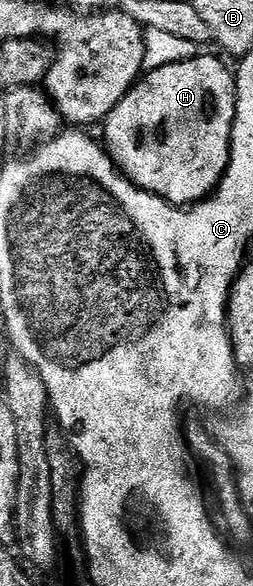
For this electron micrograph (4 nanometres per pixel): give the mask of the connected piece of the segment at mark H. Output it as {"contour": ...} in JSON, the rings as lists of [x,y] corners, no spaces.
{"contour":[[[200,55],[188,61],[169,63],[165,67],[150,70],[146,75],[140,76],[135,86],[121,99],[121,103],[117,103],[117,107],[113,107],[113,111],[107,117],[107,120],[102,122],[101,130],[103,129],[104,138],[102,137],[102,140],[105,142],[107,153],[111,156],[111,162],[114,163],[115,168],[118,169],[124,177],[128,177],[138,189],[144,189],[153,195],[157,195],[161,199],[165,199],[170,205],[186,207],[188,205],[194,205],[196,201],[206,201],[207,198],[215,192],[215,188],[219,186],[219,180],[223,178],[227,164],[231,161],[231,132],[233,131],[234,122],[235,79],[232,70],[227,70],[215,57]]]}

